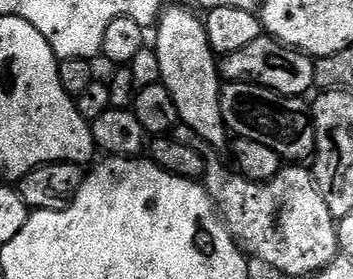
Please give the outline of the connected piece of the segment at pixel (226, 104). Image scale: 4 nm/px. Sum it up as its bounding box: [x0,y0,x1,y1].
[220,81,315,163]

